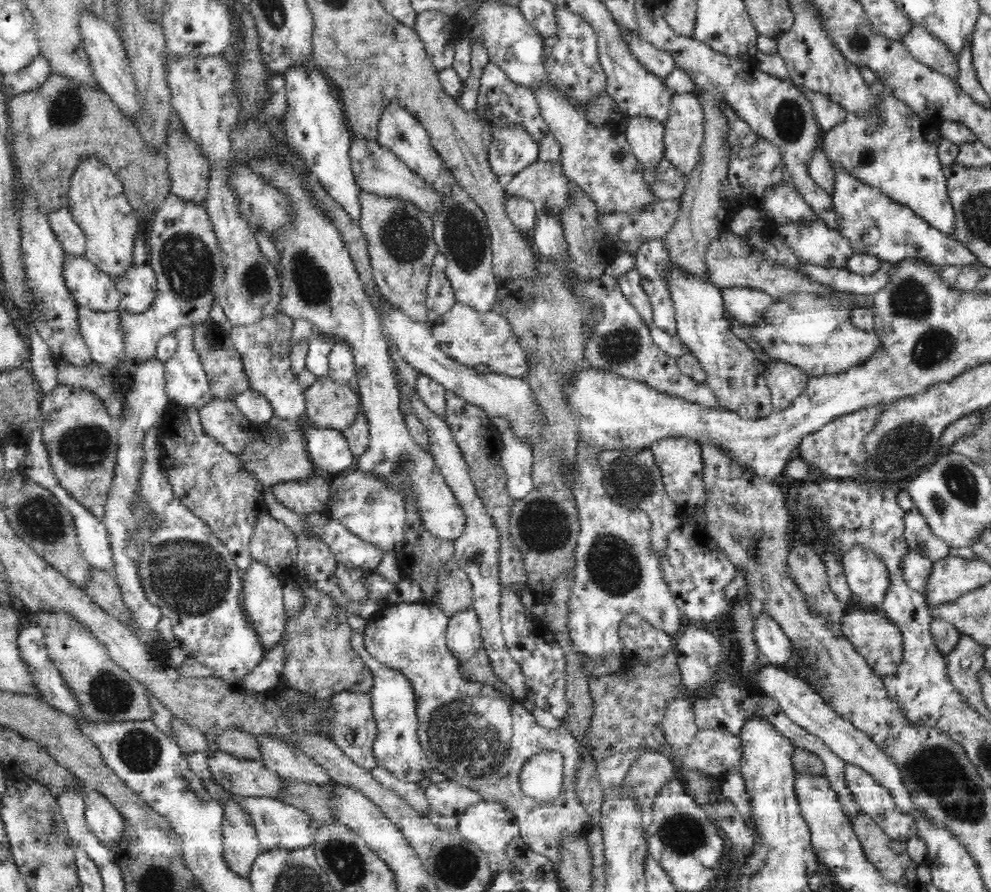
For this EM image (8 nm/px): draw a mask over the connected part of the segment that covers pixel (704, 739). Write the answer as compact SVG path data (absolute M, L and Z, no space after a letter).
M711 728L699 729L696 738L684 750L673 750L667 743L656 748L673 760L679 760L688 769L701 770L711 778L716 774L741 772L742 741L739 736Z

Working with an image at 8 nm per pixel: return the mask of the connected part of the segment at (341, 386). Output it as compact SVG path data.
M329 376L318 377L308 390L304 390L304 397L307 425L316 425L318 428L332 428L342 432L354 424L355 418L362 412L360 396L355 389L346 383L334 381Z

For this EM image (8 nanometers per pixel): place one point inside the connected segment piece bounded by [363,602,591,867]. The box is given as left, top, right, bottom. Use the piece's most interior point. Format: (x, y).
(477, 735)

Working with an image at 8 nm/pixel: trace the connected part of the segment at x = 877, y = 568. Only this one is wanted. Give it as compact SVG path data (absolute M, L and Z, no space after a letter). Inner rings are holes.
M852 546L843 556L843 574L850 590L863 605L880 606L890 584L889 574L883 560L865 546Z

